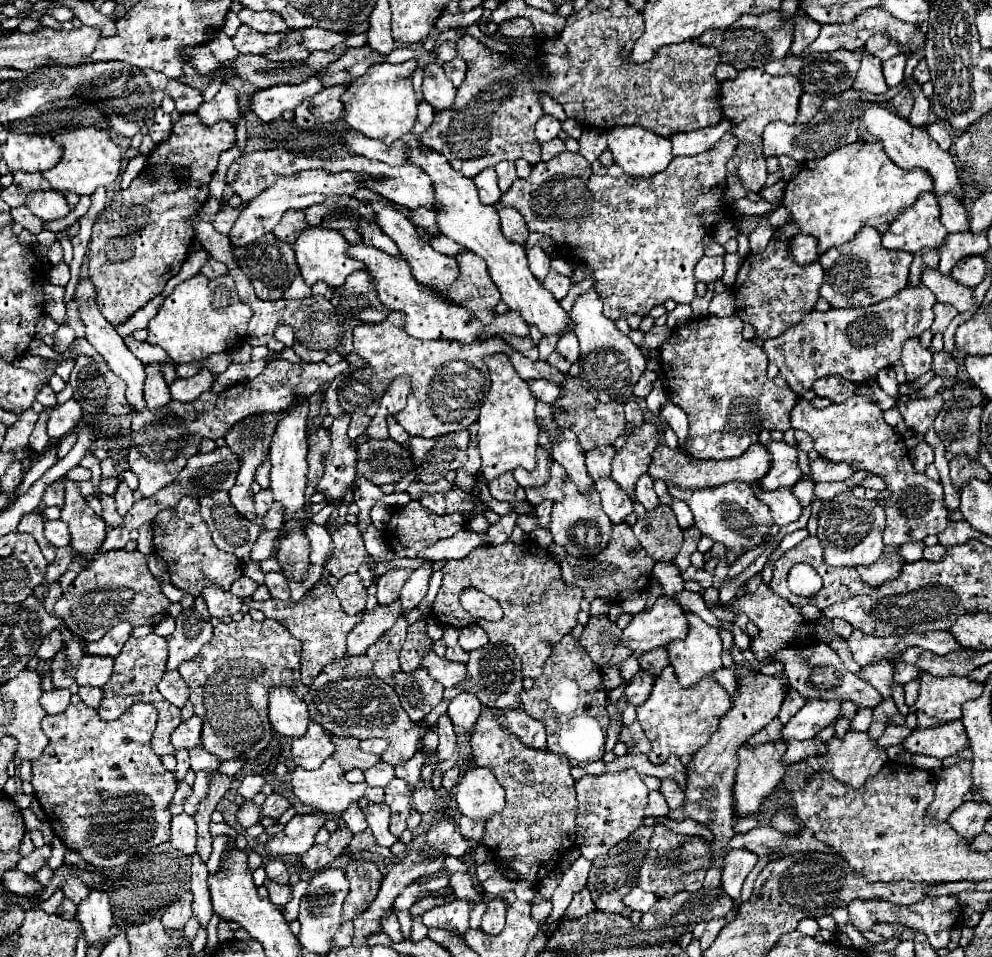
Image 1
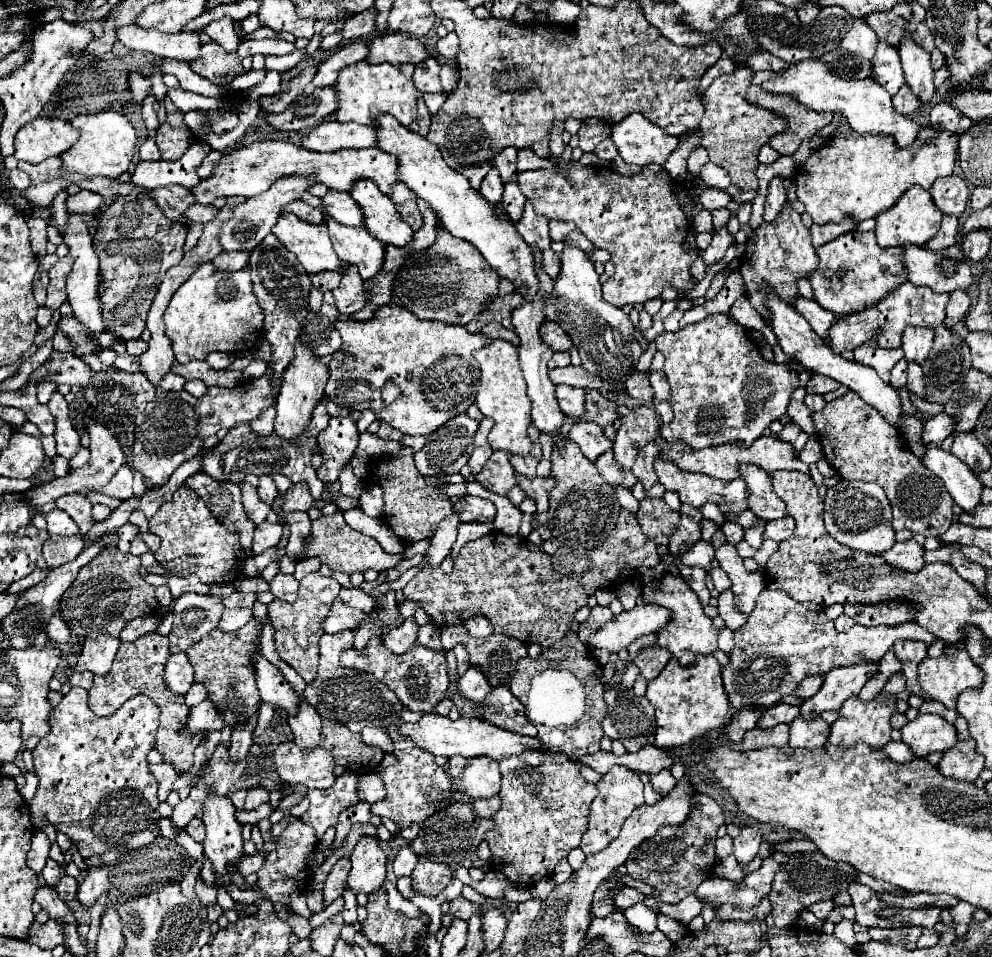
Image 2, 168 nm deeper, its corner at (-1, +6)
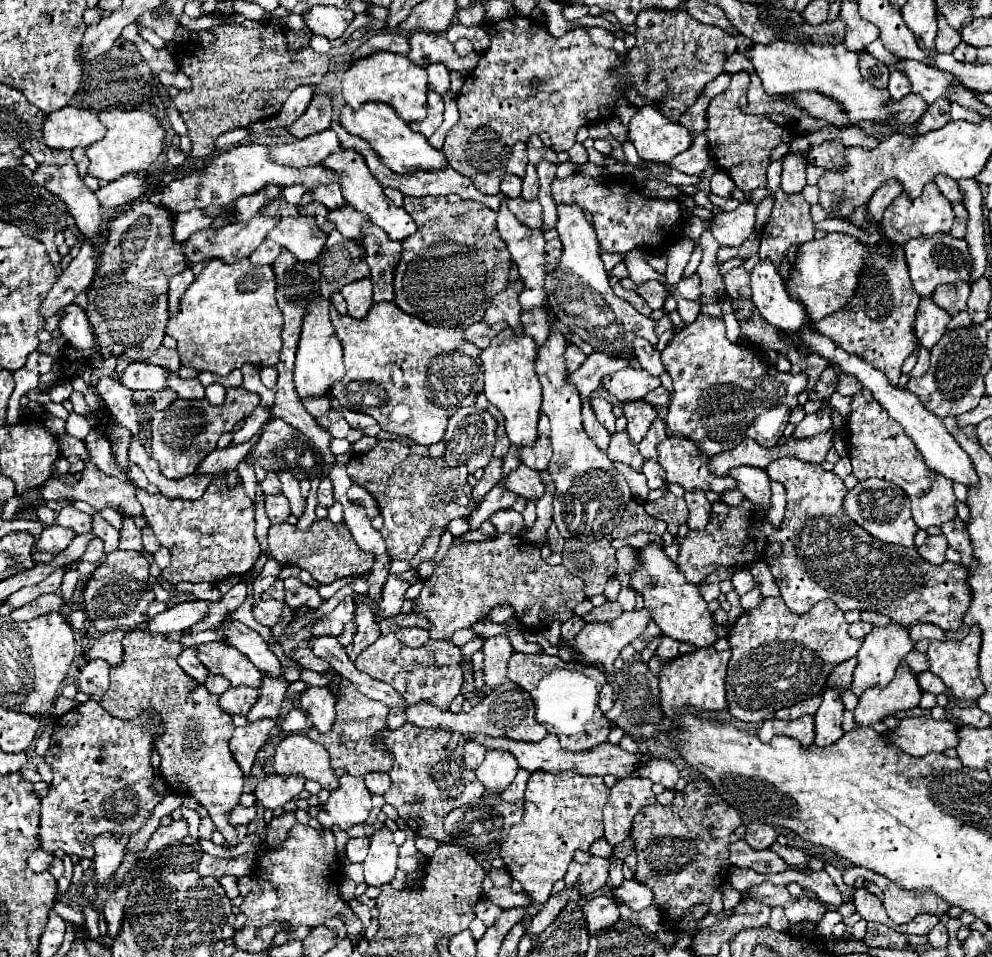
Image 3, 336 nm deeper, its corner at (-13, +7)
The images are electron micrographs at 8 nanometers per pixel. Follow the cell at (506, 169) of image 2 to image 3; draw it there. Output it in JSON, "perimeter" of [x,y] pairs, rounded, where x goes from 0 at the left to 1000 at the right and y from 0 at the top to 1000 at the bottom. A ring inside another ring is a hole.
{"perimeter":[[[521,148],[521,150],[517,153],[517,157],[515,157],[515,163],[513,163],[513,169],[511,169],[511,180],[527,186],[531,171],[533,171],[533,167],[531,167],[529,150],[527,150],[527,148]]]}

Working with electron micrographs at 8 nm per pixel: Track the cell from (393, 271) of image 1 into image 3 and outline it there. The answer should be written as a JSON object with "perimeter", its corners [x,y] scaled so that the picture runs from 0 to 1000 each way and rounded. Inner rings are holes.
{"perimeter":[[[346,215],[344,219],[334,219],[332,230],[340,236],[340,240],[344,242],[346,249],[358,251],[364,259],[368,257],[366,255],[366,234],[372,232],[372,228],[368,228],[368,224],[356,219],[354,215]]]}

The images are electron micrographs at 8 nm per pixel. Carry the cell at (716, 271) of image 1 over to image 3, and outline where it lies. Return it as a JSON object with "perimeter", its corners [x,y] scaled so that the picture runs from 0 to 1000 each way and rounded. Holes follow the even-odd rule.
{"perimeter":[[[749,211],[739,222],[723,224],[717,232],[717,242],[727,257],[743,259],[755,249],[755,245],[759,242],[759,234],[761,234],[761,215],[757,211]]]}

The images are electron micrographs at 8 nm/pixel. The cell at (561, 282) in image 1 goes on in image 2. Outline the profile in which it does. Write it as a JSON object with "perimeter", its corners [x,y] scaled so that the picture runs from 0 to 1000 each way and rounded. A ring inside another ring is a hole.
{"perimeter":[[[549,260],[549,262],[547,262],[547,277],[549,277],[551,287],[553,287],[555,292],[559,292],[559,287],[564,285],[566,273],[564,273],[564,269],[559,266],[559,262],[557,262],[557,260]]]}

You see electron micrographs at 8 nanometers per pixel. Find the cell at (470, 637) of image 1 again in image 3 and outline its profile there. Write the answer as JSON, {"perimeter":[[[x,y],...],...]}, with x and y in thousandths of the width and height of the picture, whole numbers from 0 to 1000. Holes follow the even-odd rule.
{"perimeter":[[[501,633],[501,635],[497,635],[493,639],[493,648],[501,650],[501,652],[505,652],[505,650],[509,650],[513,646],[517,646],[517,635],[515,633]]]}

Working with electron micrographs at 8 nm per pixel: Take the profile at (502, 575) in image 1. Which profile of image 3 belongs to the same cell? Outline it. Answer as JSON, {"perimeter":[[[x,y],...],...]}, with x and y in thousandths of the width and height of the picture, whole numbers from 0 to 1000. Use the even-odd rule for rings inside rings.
{"perimeter":[[[501,558],[487,566],[455,568],[439,598],[426,608],[420,637],[434,648],[434,667],[453,667],[459,658],[473,656],[489,646],[503,631],[513,631],[523,648],[529,644],[531,660],[545,660],[555,650],[572,650],[580,644],[580,633],[590,627],[590,608],[574,600],[568,589],[551,589],[543,571],[529,566],[525,560]]]}

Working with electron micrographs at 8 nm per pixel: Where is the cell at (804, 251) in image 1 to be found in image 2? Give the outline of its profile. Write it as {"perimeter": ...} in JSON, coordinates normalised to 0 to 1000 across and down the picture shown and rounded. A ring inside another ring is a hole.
{"perimeter":[[[852,227],[848,233],[834,233],[834,235],[820,235],[818,237],[818,246],[820,246],[820,258],[826,260],[828,256],[844,250],[846,246],[852,246],[856,241],[862,239],[860,227]]]}

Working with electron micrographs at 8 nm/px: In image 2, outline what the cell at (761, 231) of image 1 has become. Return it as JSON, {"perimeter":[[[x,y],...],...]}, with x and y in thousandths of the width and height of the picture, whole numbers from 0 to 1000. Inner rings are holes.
{"perimeter":[[[779,185],[777,191],[775,191],[775,202],[773,202],[773,212],[771,212],[771,231],[779,231],[789,212],[793,210],[793,202],[791,202],[791,195],[789,195],[789,185]]]}

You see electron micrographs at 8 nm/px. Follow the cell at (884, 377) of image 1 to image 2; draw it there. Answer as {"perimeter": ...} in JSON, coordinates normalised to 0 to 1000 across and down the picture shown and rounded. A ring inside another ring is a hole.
{"perimeter":[[[874,358],[872,363],[864,363],[860,369],[862,369],[862,377],[880,383],[892,400],[896,398],[896,390],[902,383],[902,379],[910,375],[908,365],[890,365],[884,363],[884,358]]]}

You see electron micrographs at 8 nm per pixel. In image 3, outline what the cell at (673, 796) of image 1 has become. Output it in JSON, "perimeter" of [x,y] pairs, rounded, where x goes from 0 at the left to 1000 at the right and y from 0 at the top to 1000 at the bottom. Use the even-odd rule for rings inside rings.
{"perimeter":[[[656,792],[656,796],[650,800],[646,800],[642,805],[642,811],[646,813],[654,813],[658,817],[664,817],[668,819],[672,825],[678,825],[680,823],[680,817],[684,815],[684,805],[678,796],[674,794],[668,794],[668,792]]]}

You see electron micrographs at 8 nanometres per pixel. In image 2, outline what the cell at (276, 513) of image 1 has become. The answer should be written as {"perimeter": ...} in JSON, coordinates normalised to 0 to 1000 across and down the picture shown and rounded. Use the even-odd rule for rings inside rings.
{"perimeter":[[[297,505],[289,515],[285,515],[285,519],[287,519],[287,530],[281,536],[281,542],[285,540],[285,536],[291,536],[291,534],[311,534],[318,526],[309,505]]]}

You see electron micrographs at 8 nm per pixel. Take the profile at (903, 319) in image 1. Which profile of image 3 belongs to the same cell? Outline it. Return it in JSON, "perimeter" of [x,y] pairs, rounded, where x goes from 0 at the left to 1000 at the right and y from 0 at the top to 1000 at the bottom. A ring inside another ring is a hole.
{"perimeter":[[[965,297],[965,299],[947,299],[941,305],[941,316],[955,324],[957,330],[963,330],[975,322],[975,311],[977,311],[977,297]]]}

